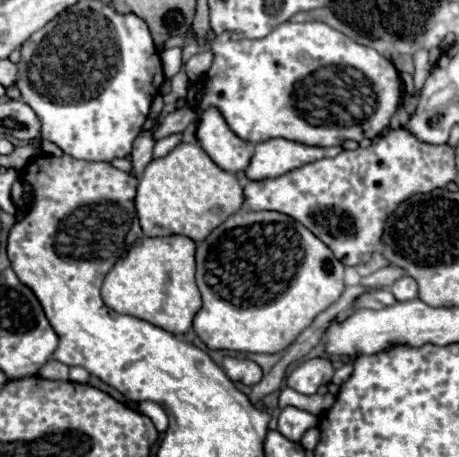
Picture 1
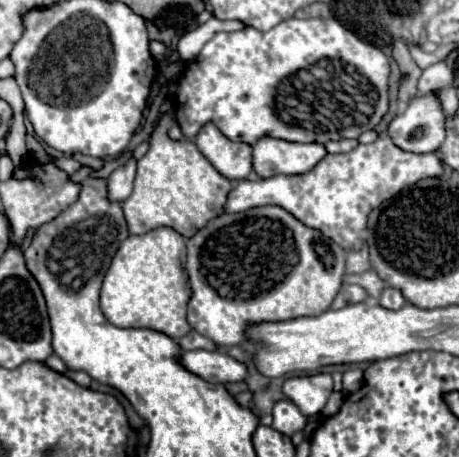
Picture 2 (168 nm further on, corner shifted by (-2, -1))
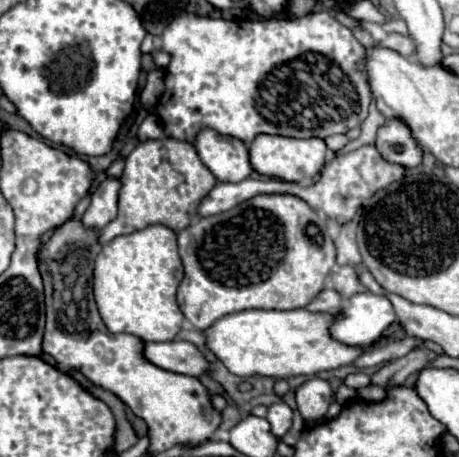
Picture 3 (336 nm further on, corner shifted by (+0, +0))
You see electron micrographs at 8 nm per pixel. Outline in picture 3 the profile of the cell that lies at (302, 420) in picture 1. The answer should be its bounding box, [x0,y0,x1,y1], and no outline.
[266,402,292,438]

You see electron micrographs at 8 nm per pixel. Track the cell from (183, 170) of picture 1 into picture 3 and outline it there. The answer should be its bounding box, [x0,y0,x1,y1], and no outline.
[100,138,216,244]

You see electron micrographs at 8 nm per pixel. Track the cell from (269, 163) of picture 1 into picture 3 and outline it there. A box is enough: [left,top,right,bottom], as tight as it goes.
[250,134,326,182]

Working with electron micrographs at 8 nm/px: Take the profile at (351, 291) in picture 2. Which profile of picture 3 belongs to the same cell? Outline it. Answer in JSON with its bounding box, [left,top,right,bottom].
[308,290,340,312]

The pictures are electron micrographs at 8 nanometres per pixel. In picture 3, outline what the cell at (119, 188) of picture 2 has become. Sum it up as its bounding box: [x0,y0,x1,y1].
[82,180,120,230]

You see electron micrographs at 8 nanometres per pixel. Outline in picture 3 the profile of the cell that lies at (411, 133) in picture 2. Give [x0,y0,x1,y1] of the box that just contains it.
[376,120,422,168]

